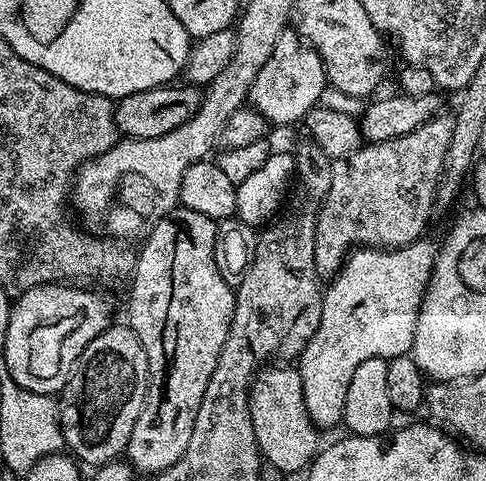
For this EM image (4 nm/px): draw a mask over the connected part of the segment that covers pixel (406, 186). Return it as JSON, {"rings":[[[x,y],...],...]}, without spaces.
{"rings":[[[435,114],[429,122],[400,138],[379,144],[366,144],[347,157],[334,160],[332,187],[316,222],[316,270],[319,277],[333,278],[351,251],[359,246],[368,248],[402,248],[423,239],[426,223],[435,215],[434,199],[446,161],[446,149],[454,137],[455,117]]]}

